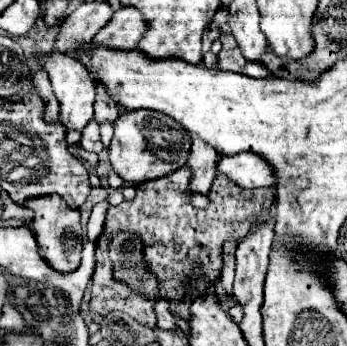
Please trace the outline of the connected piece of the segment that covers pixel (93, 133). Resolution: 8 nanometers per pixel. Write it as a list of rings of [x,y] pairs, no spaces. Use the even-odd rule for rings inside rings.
[[[91,120],[85,128],[83,128],[83,136],[81,136],[81,146],[87,152],[95,152],[99,154],[103,150],[101,144],[101,136],[99,136],[99,124],[95,120]]]

